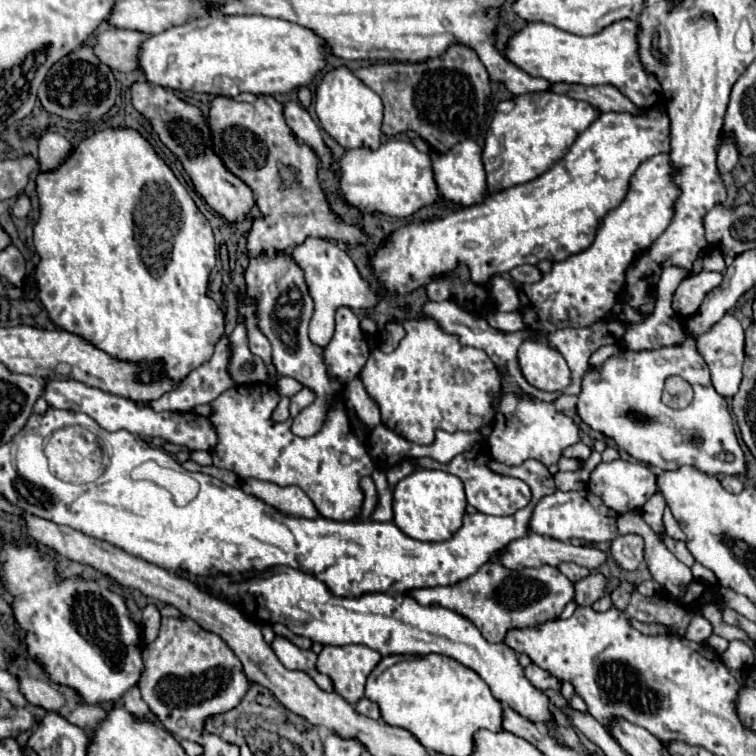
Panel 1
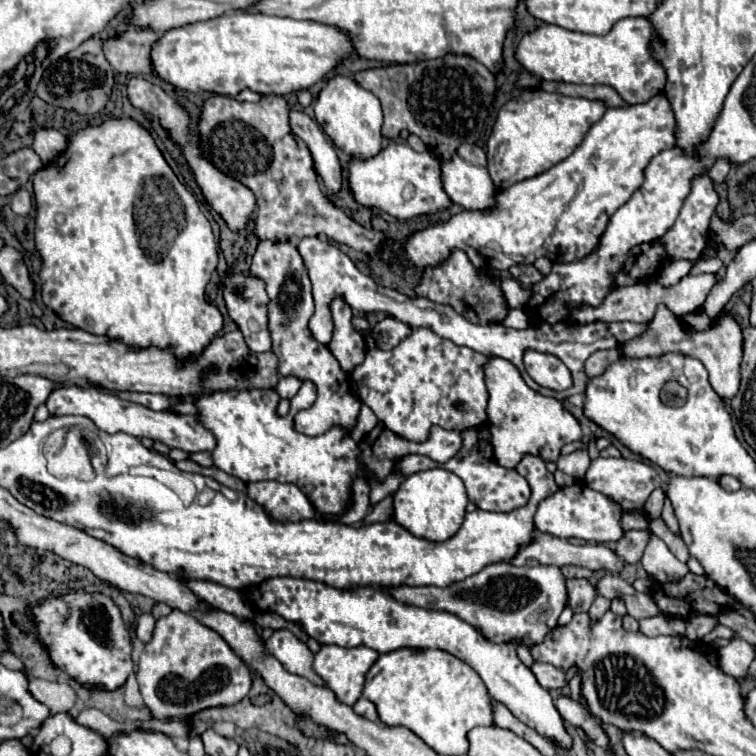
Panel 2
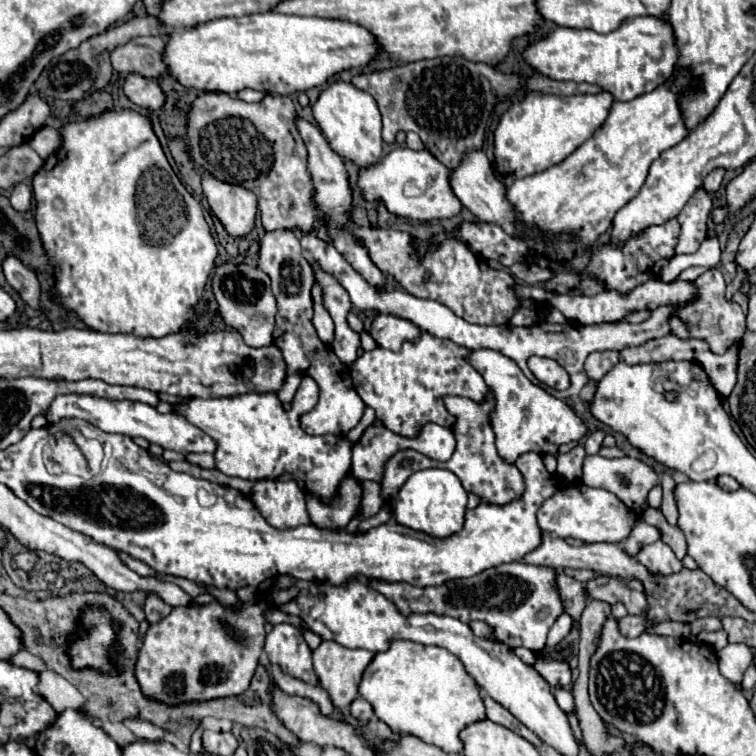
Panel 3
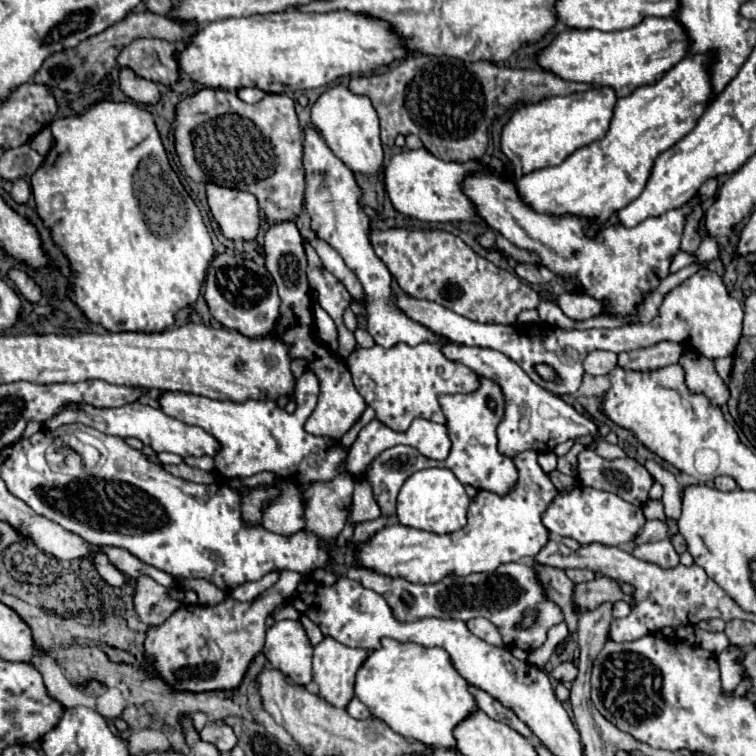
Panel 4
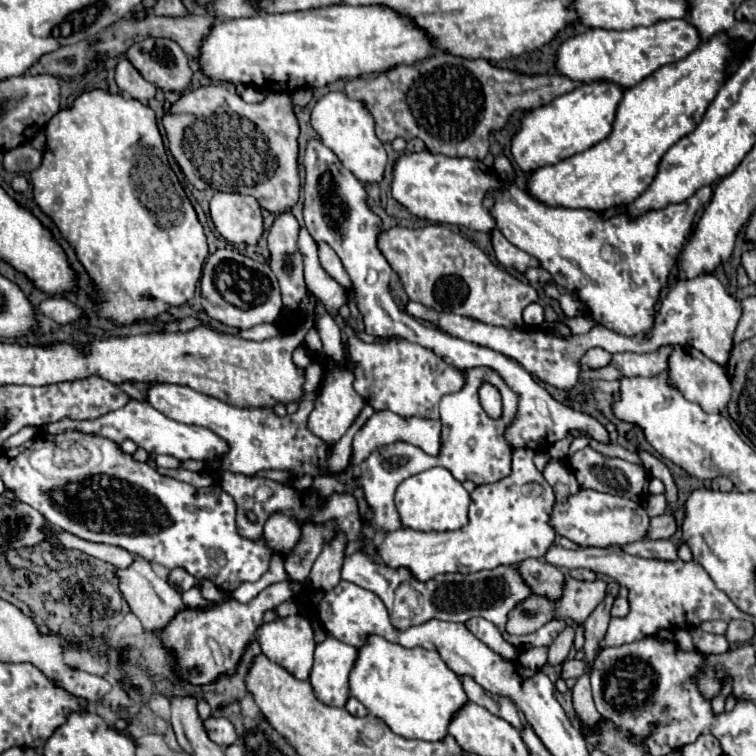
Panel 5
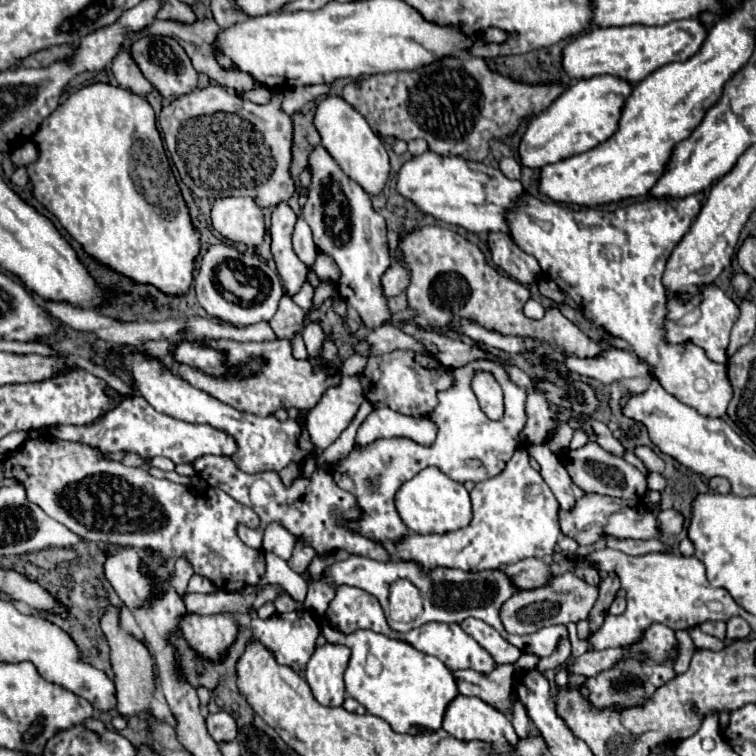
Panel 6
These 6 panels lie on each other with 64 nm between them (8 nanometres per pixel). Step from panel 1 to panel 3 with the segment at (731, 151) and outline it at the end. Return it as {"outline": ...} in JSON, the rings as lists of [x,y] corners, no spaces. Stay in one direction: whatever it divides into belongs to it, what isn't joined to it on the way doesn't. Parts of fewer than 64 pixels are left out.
{"outline":[[[712,170],[708,176],[706,176],[706,180],[704,180],[704,184],[702,184],[702,188],[708,192],[708,194],[714,194],[718,188],[720,188],[720,184],[722,184],[722,176],[724,176],[724,170]]]}

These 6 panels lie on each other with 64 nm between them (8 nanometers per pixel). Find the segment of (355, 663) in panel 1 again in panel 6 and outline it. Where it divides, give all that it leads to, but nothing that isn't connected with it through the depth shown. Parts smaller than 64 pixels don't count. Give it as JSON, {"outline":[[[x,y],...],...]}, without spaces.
{"outline":[[[324,644],[316,648],[306,664],[304,676],[314,698],[324,706],[342,706],[344,702],[344,668],[348,666],[348,648]]]}

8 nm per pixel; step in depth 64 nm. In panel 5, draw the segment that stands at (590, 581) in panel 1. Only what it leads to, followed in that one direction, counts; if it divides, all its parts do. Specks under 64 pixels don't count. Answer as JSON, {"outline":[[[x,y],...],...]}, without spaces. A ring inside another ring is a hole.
{"outline":[[[528,558],[516,564],[522,580],[532,592],[544,592],[544,596],[560,596],[560,584],[564,584],[564,574],[538,558]],[[570,624],[566,626],[566,630],[554,640],[554,644],[550,646],[548,650],[548,666],[556,666],[556,664],[562,664],[568,656],[570,656],[570,650],[572,650],[572,644],[574,644],[574,630],[570,628]]]}

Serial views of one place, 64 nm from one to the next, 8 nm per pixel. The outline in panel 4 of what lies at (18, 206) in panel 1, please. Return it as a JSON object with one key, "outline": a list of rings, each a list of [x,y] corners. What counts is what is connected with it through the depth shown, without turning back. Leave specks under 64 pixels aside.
{"outline":[[[24,178],[14,180],[14,186],[12,186],[12,192],[10,194],[12,194],[12,198],[16,202],[26,202],[30,198],[30,186],[28,186],[28,182]]]}

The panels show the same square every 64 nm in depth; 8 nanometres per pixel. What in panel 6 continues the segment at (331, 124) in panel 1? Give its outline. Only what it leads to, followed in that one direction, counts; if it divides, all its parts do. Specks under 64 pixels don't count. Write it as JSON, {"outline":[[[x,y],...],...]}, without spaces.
{"outline":[[[326,96],[316,108],[314,124],[320,132],[322,146],[336,160],[336,164],[342,168],[342,172],[350,180],[360,184],[368,194],[372,194],[372,196],[380,194],[388,180],[390,160],[388,160],[388,152],[386,152],[380,136],[372,132],[368,122],[340,96]]]}

